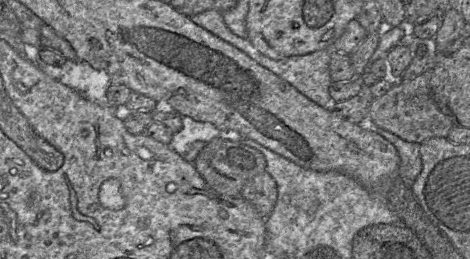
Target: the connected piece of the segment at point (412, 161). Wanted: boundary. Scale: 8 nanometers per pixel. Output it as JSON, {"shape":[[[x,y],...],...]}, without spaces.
{"shape":[[[375,126],[375,131],[394,145],[400,159],[399,176],[407,184],[411,185],[422,170],[420,144],[403,140],[397,135],[377,126]]]}

